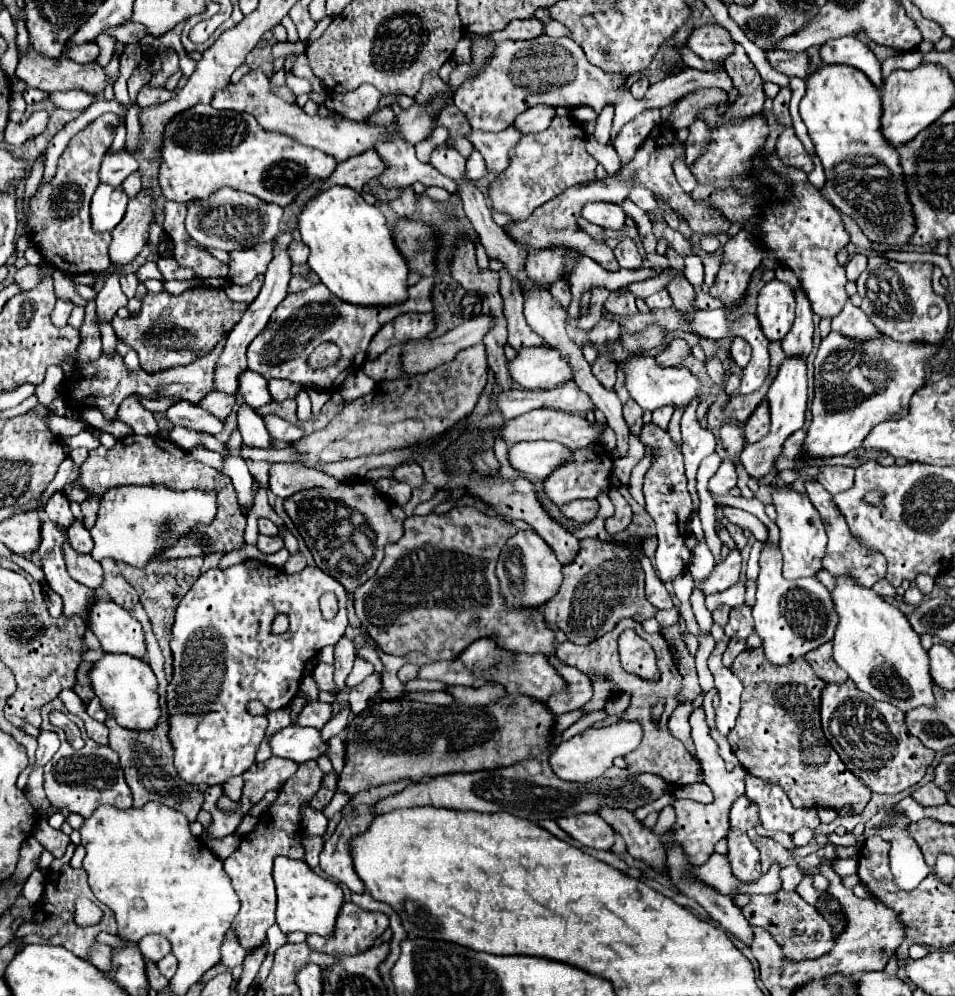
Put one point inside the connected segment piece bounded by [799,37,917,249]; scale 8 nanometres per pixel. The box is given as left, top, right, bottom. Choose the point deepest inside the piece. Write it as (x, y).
(841, 109)

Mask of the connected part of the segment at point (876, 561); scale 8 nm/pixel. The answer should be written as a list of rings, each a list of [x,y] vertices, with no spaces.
[[[807,479],[805,481],[805,489],[807,489],[807,497],[813,503],[813,507],[819,511],[821,521],[825,525],[827,537],[829,537],[829,545],[827,545],[827,555],[825,555],[825,569],[833,575],[833,577],[853,577],[857,585],[861,587],[873,587],[879,579],[885,577],[885,557],[883,555],[869,555],[869,551],[865,551],[865,547],[861,547],[861,543],[857,543],[853,539],[853,535],[849,535],[849,527],[845,527],[845,519],[841,515],[841,511],[837,511],[837,505],[833,503],[831,495],[815,481],[815,479]]]

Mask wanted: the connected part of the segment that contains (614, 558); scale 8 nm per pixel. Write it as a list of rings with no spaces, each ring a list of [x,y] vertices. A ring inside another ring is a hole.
[[[585,539],[581,543],[577,557],[563,567],[563,585],[559,593],[543,605],[543,615],[549,627],[561,629],[575,645],[587,645],[589,641],[593,643],[593,639],[609,633],[621,619],[631,617],[641,623],[655,617],[655,613],[657,609],[645,597],[645,575],[633,551],[597,539]],[[557,613],[567,613],[567,627],[561,627]],[[583,615],[587,615],[587,625]]]

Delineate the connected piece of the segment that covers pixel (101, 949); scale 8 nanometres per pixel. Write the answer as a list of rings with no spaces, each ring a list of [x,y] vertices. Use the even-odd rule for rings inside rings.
[[[97,943],[97,945],[93,945],[93,951],[91,951],[91,959],[89,959],[89,961],[91,961],[97,969],[101,969],[103,973],[109,973],[109,971],[113,969],[111,957],[113,957],[113,949],[107,947],[107,945]]]

